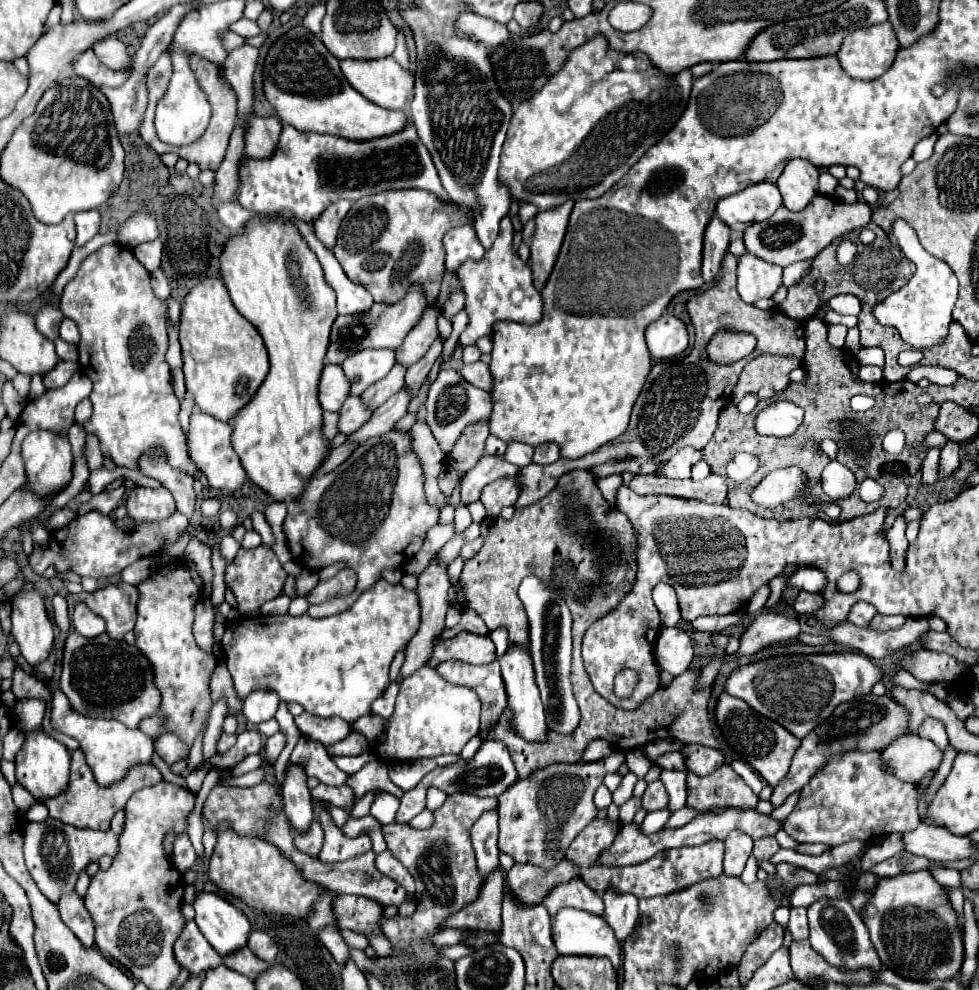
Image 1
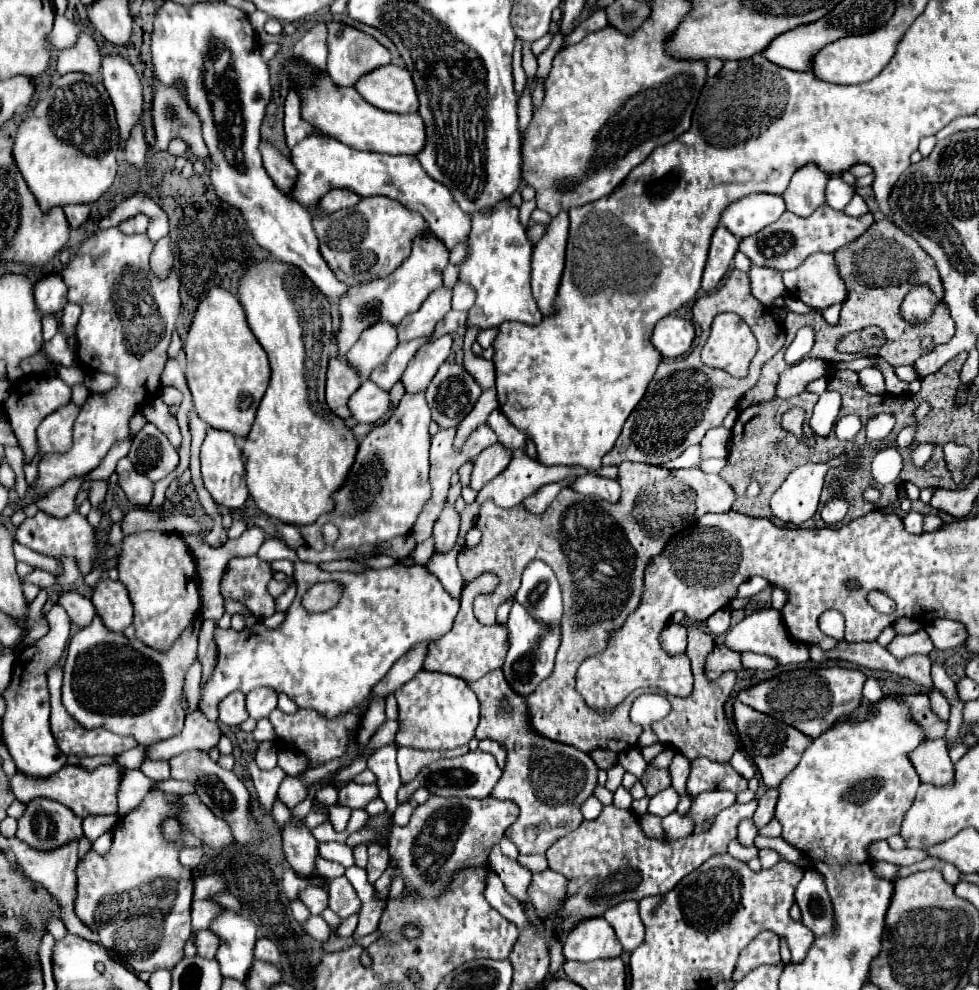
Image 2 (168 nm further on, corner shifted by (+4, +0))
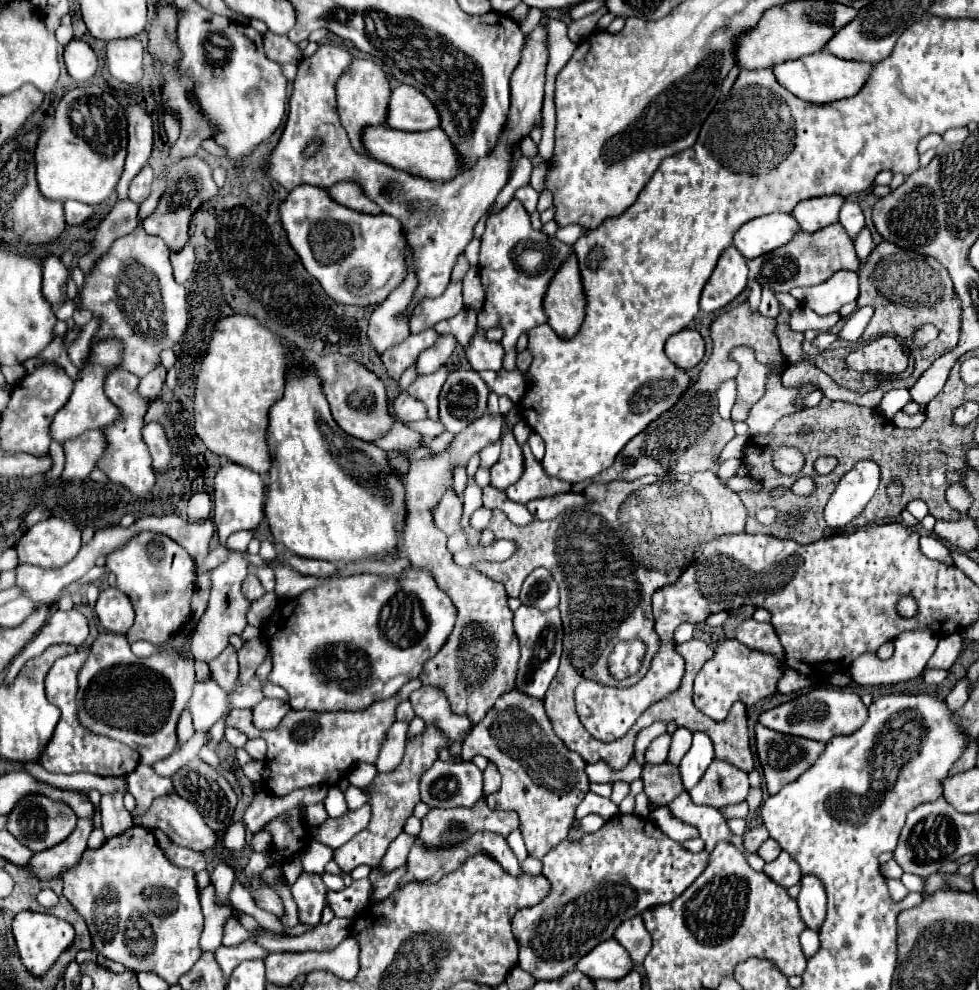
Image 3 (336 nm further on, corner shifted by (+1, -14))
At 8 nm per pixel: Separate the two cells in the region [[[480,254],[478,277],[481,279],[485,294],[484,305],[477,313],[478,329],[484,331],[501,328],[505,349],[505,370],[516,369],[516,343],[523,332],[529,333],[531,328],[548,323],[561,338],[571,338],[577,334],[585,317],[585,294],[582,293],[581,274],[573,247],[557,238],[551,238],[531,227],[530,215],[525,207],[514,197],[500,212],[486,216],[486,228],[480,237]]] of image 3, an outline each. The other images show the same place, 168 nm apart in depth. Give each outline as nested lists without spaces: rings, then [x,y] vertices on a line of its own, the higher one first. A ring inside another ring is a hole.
[[[514,197],[500,212],[486,216],[486,228],[480,237],[478,277],[485,294],[484,305],[477,313],[478,329],[501,328],[505,349],[505,370],[516,369],[516,343],[523,332],[548,323],[542,302],[555,271],[574,253],[573,247],[531,227],[530,215]]]
[[[572,253],[559,265],[548,284],[543,312],[555,333],[567,339],[577,334],[585,317],[585,304],[577,257]]]

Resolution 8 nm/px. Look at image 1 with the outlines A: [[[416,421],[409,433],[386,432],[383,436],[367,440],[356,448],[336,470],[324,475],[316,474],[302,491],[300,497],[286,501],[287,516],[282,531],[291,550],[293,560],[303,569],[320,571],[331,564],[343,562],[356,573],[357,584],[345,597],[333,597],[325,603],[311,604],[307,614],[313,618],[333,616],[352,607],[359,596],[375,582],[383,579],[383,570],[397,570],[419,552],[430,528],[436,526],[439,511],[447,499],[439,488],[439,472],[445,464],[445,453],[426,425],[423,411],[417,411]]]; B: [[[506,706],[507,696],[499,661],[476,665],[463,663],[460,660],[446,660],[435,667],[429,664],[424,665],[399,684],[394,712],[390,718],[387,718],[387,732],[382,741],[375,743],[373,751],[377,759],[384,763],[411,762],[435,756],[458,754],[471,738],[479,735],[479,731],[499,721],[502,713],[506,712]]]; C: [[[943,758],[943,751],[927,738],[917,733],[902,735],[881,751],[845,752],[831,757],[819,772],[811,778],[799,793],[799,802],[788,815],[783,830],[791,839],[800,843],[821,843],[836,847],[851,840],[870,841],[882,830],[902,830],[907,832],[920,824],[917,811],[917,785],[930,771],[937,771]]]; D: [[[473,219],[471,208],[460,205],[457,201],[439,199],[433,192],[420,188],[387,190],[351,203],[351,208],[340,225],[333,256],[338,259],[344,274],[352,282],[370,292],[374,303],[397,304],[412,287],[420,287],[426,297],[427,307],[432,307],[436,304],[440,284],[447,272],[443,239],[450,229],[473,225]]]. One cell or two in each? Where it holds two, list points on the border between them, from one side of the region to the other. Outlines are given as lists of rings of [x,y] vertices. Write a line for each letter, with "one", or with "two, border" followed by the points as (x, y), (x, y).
A: two, border (409, 433), (410, 447), (418, 460), (424, 476), (424, 497), (439, 510)
B: two, border (435, 667), (440, 676), (451, 683), (466, 685), (475, 693), (480, 702), (481, 729)
C: two, border (881, 751), (880, 759), (888, 772), (916, 785)
D: one

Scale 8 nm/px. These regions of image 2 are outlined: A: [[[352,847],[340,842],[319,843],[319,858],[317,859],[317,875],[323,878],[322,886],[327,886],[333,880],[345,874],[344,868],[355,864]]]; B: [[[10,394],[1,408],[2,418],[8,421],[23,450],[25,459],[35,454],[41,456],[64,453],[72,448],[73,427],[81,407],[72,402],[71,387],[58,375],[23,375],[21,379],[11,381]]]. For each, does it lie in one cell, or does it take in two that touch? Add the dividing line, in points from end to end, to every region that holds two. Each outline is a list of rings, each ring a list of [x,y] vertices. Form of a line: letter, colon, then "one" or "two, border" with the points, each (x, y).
A: two, border (319, 857), (321, 856), (339, 863), (344, 867)
B: two, border (71, 399), (52, 411), (37, 426), (35, 440), (38, 452)

